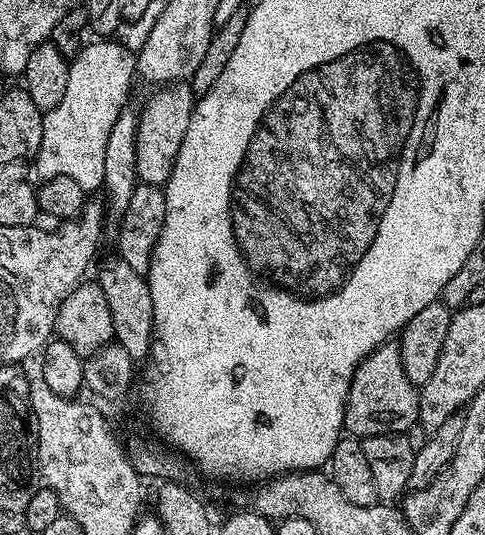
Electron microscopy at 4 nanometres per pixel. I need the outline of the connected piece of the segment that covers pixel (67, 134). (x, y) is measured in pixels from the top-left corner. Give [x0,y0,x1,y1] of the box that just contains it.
[36,40,136,192]

